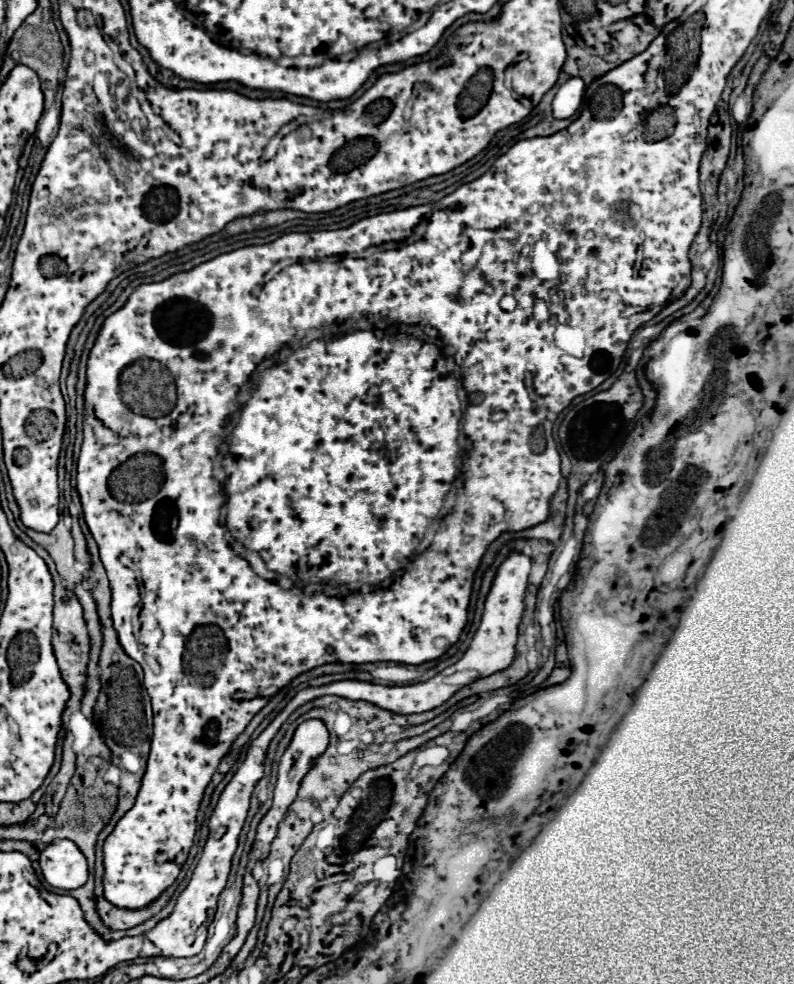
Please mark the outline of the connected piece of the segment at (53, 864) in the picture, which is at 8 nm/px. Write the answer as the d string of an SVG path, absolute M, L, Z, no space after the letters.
M56 839L40 853L40 869L52 887L64 891L78 889L88 879L86 857L68 839Z

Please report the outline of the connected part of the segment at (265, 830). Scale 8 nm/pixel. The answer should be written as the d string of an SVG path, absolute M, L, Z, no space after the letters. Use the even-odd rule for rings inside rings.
M310 719L310 721L304 721L302 725L298 725L288 749L284 751L282 759L280 759L280 765L278 765L278 781L276 781L276 789L274 789L274 799L272 799L272 807L268 809L268 813L262 817L262 821L258 823L258 829L256 829L256 839L254 839L254 847L252 847L252 853L250 853L250 861L262 861L266 859L268 851L270 851L270 843L276 835L276 829L278 829L278 823L284 819L284 813L288 811L288 807L292 805L292 801L296 799L296 793L298 793L298 787L300 787L300 781L306 777L306 773L312 769L314 761L326 751L328 747L328 731L324 727L322 721L318 719Z

